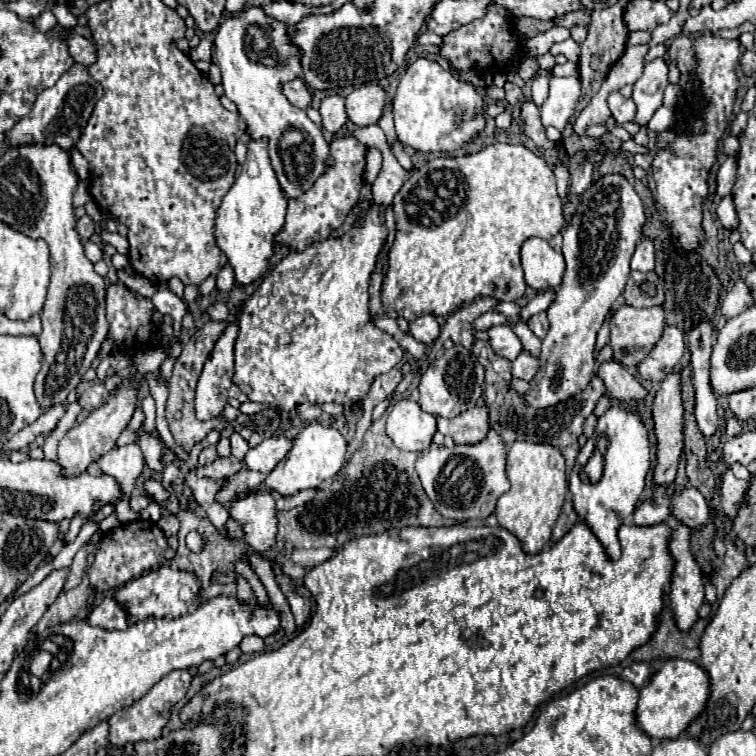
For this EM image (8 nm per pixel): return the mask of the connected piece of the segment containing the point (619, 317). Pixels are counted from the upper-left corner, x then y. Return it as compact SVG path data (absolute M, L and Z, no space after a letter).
M620 306L612 320L610 320L610 346L614 350L614 360L622 366L640 366L644 358L652 352L652 346L660 340L660 334L664 332L664 310L660 306L654 308L634 308L634 306Z

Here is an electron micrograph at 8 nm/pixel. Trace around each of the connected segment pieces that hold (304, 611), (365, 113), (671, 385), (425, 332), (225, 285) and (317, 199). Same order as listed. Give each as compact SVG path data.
M276 578L280 590L284 592L290 608L292 608L292 614L294 614L294 620L296 620L296 626L304 626L312 614L312 604L308 598L304 596L298 596L294 586L292 586L292 578Z
M376 84L360 86L358 90L346 96L346 112L350 122L354 122L358 128L376 124L382 116L384 100L386 92L380 86Z
M676 368L674 372L670 372L660 390L656 392L654 398L654 408L652 408L652 416L654 416L654 432L658 438L658 464L654 468L654 482L656 484L670 484L676 476L676 468L678 468L678 460L684 448L684 406L682 406L682 398L680 398L680 374L682 370Z
M426 314L426 316L416 318L416 320L410 324L410 334L412 334L418 342L424 342L424 344L430 346L430 344L438 338L440 326L438 326L438 322L436 322L434 316Z
M224 266L220 270L220 274L216 276L216 290L222 290L222 292L230 292L234 286L234 272L230 266Z
M352 136L342 138L342 144L340 138L337 138L330 143L330 156L334 158L334 166L330 166L330 170L320 176L314 186L302 194L302 198L288 202L286 224L276 234L276 244L288 244L292 250L304 250L308 244L328 238L344 224L350 208L358 202L358 190L364 180L362 174L366 146Z

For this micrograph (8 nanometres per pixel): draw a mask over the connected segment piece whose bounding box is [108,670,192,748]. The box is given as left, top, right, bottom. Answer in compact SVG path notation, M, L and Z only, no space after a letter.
M174 670L168 676L164 676L146 696L142 696L140 700L136 700L132 706L116 712L114 716L110 716L110 742L118 748L124 748L124 744L132 742L140 742L140 740L154 740L160 738L164 726L170 720L170 712L172 708L186 696L188 688L190 688L192 676L188 670Z

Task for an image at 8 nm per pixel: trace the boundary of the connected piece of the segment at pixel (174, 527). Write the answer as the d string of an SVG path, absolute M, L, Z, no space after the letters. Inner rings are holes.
M168 514L166 518L160 518L158 526L164 530L166 538L170 538L170 536L174 536L174 534L178 532L178 520L176 520L176 516L172 516L172 514Z

